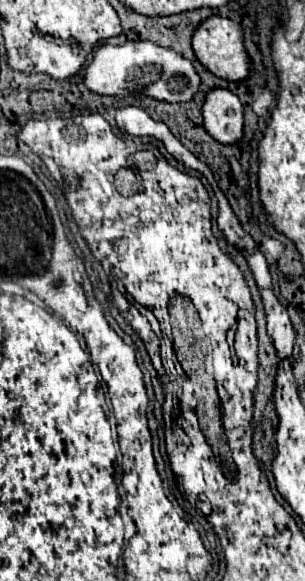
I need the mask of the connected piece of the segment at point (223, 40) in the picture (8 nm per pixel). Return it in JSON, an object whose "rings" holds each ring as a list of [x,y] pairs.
{"rings":[[[211,16],[205,22],[201,22],[201,26],[193,34],[193,50],[199,62],[219,78],[225,78],[229,82],[239,82],[249,76],[251,56],[247,54],[247,48],[243,44],[243,28],[233,20]]]}

